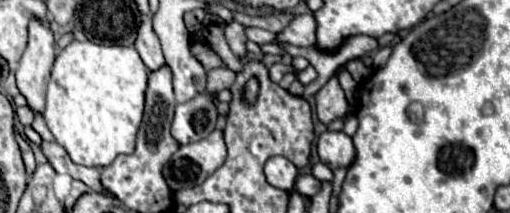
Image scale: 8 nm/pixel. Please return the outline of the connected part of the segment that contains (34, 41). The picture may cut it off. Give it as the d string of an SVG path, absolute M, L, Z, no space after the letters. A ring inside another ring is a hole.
M30 19L28 45L16 69L16 83L20 93L28 99L34 111L44 111L46 85L50 79L52 63L56 59L54 35L48 19Z

